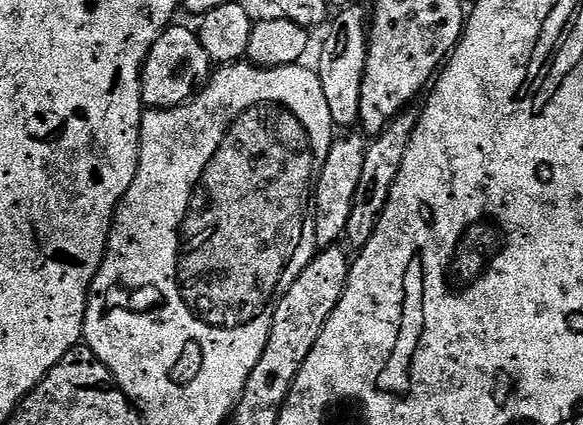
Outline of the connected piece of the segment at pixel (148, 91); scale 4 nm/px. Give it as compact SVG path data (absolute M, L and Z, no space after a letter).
M170 26L155 42L141 70L141 102L146 109L177 108L193 99L211 75L211 61L203 42L196 31L189 28Z

